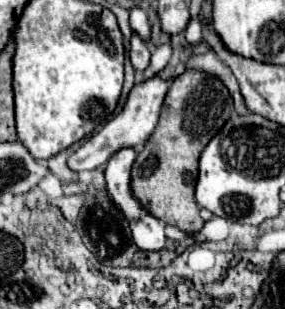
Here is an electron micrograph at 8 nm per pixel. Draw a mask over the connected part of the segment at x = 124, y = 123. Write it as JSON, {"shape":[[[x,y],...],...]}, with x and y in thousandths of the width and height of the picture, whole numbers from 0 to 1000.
{"shape":[[[558,243],[551,249],[530,249],[516,262],[495,262],[481,269],[453,314],[446,314],[446,333],[439,346],[425,353],[418,372],[404,372],[340,437],[319,437],[242,515],[235,515],[235,540],[249,553],[319,553],[319,547],[340,547],[347,534],[375,528],[375,515],[389,502],[404,502],[404,489],[418,482],[439,482],[439,476],[481,476],[481,469],[502,469],[523,437],[537,430],[551,392],[558,392],[558,366],[565,366],[565,340],[572,340],[572,320],[586,307],[586,262],[572,262]]]}

